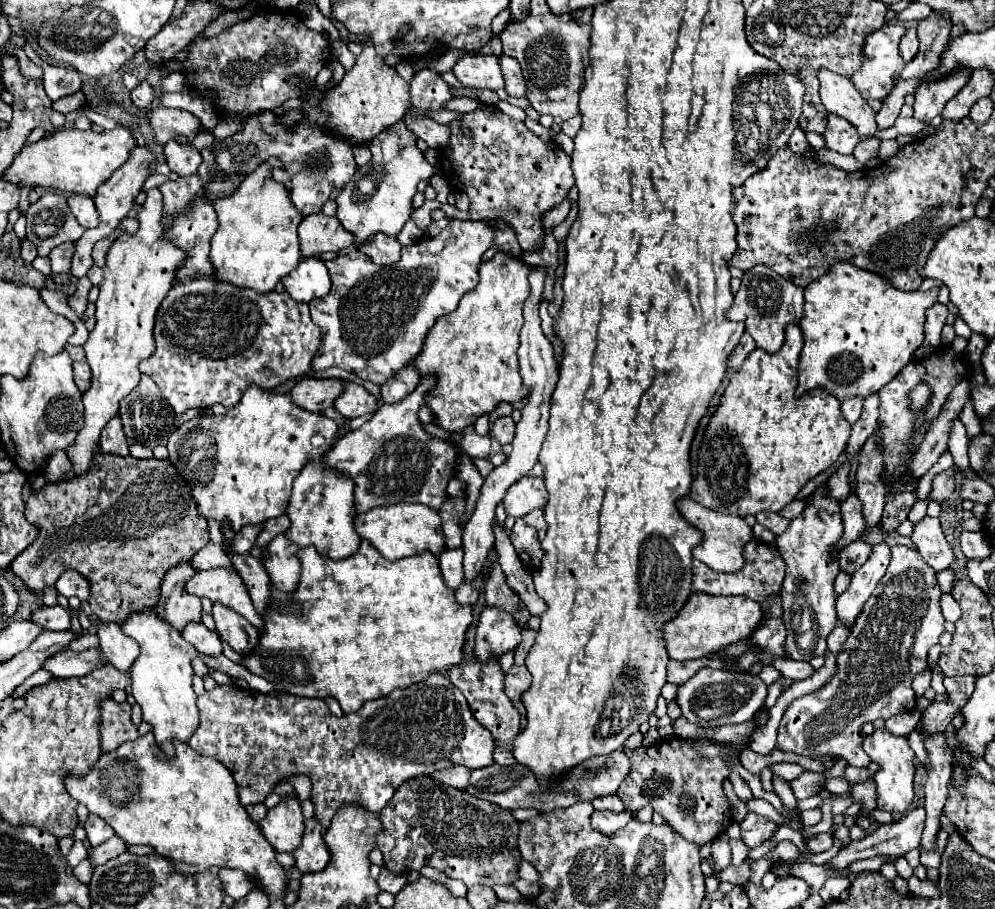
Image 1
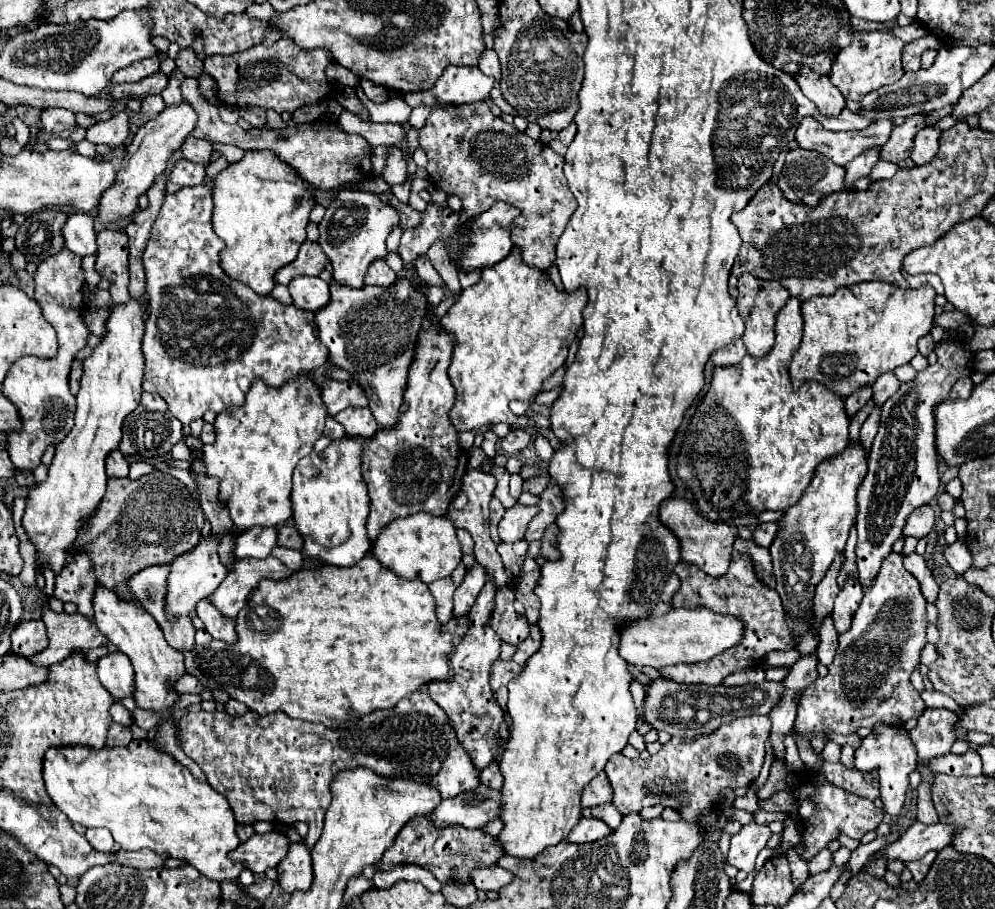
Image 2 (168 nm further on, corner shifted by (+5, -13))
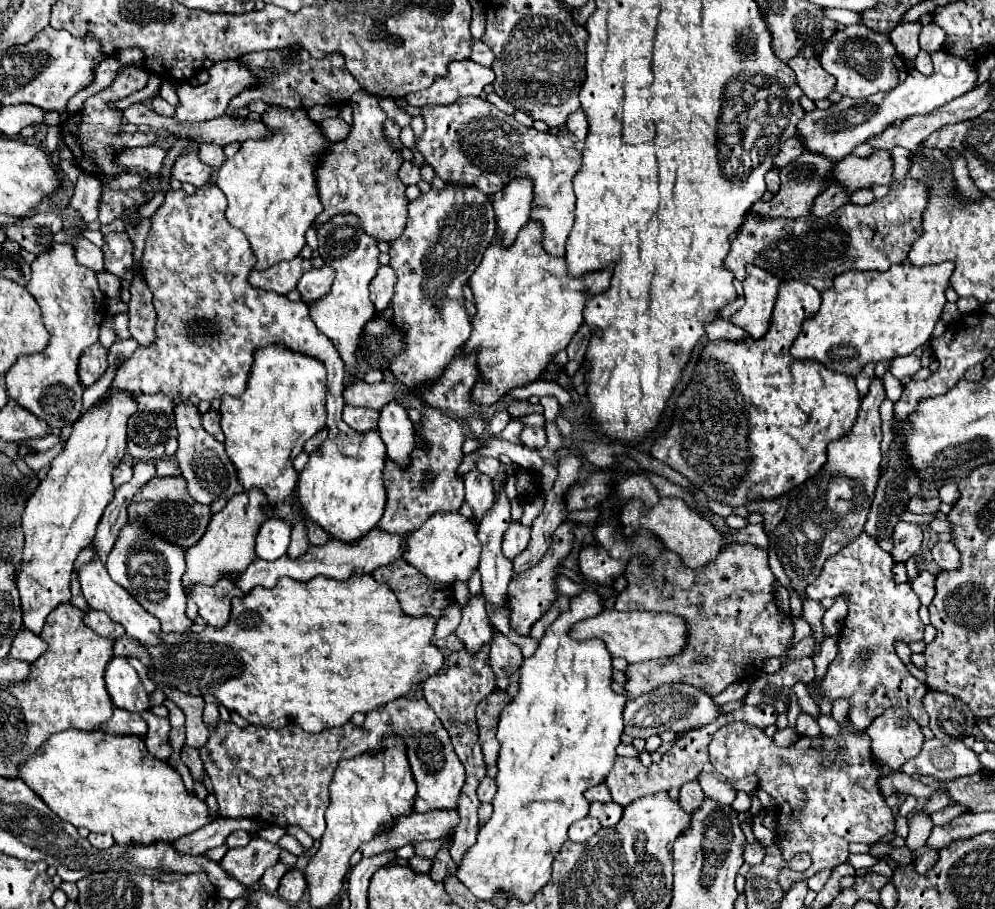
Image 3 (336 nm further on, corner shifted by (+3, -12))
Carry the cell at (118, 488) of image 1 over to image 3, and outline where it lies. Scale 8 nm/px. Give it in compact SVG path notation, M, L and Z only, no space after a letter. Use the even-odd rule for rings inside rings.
M154 476L146 486L142 486L130 506L128 506L128 522L144 522L150 534L156 534L158 538L164 538L166 542L172 542L180 548L190 548L196 544L210 520L210 508L194 502L186 490L186 482L182 476L176 478L160 478Z

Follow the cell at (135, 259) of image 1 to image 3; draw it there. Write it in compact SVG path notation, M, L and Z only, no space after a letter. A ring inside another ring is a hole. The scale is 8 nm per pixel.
M114 390L94 402L86 414L82 414L72 424L72 434L66 440L64 450L54 458L50 464L48 476L38 484L34 494L26 500L26 508L22 514L22 530L24 530L24 560L20 564L20 574L16 576L16 586L22 600L24 612L24 626L34 634L40 634L46 616L62 602L70 600L70 572L74 566L76 556L92 542L96 534L96 526L104 514L104 508L114 498L114 484L112 484L112 470L126 454L126 422L136 412L136 396L134 392Z

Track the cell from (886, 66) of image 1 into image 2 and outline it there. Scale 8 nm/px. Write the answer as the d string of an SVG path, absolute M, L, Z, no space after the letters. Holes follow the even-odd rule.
M852 31L850 45L840 49L838 55L834 55L830 81L840 89L846 99L860 101L870 91L882 85L890 85L902 77L902 49L904 43L900 39L894 39L894 35L890 35L888 31Z

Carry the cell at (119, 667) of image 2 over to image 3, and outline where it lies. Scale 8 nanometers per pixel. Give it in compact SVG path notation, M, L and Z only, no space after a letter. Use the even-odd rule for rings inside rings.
M114 656L106 666L106 690L114 702L114 706L144 712L148 710L148 694L136 674L136 670L122 656Z

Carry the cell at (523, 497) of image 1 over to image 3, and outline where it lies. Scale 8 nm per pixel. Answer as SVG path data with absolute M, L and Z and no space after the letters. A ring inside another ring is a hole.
M510 522L502 540L504 556L514 560L524 550L524 546L528 546L528 538L530 538L530 526L524 526L522 522Z

